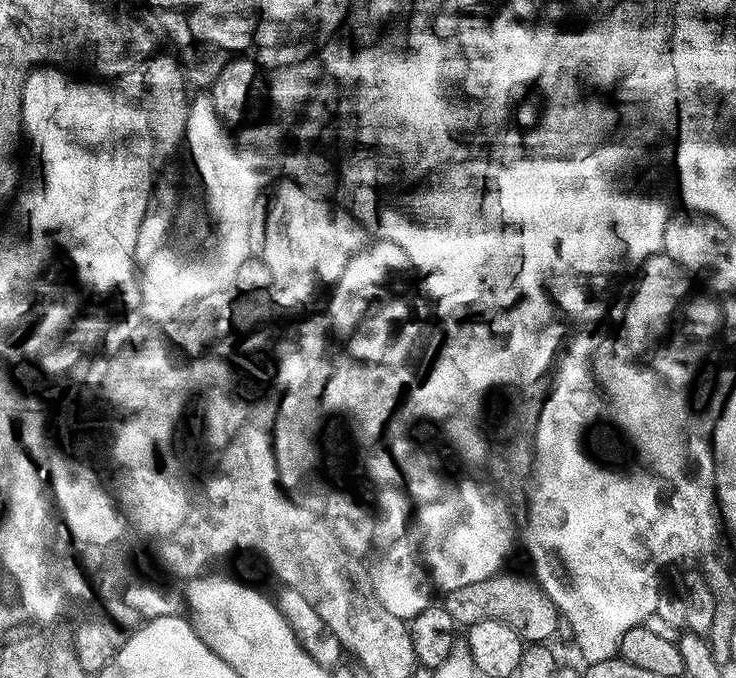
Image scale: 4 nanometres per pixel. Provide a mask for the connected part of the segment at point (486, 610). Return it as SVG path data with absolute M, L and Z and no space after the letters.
M501 570L490 578L482 578L482 582L470 582L470 586L458 586L458 590L450 590L443 593L442 603L446 614L457 626L467 626L478 622L502 622L502 626L510 626L514 634L518 634L525 642L548 642L555 634L556 627L561 627L562 617L556 611L554 602L548 597L536 583L531 575L519 576L516 572Z

